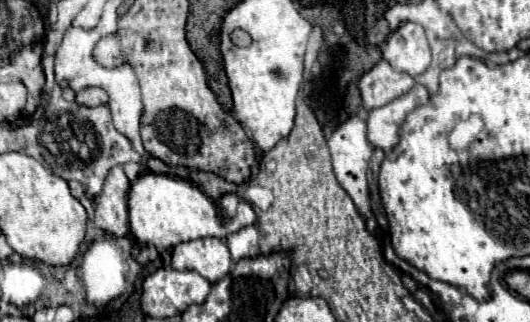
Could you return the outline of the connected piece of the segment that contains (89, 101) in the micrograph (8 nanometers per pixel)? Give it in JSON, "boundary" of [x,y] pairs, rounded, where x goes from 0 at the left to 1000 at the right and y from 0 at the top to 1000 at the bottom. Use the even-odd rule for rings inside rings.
{"boundary":[[[168,270],[168,276],[157,276],[145,289],[145,320],[149,326],[160,326],[160,332],[183,332],[183,326],[198,326],[202,320],[202,289],[194,276],[179,276],[179,270]]]}

